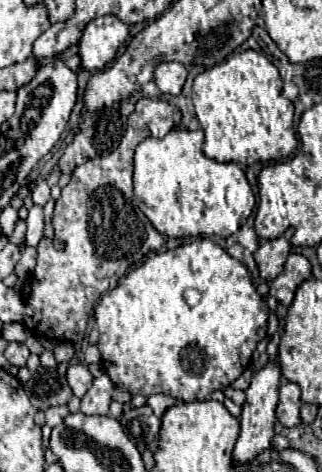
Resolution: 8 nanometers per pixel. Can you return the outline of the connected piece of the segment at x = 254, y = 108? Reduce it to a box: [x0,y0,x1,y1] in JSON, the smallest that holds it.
[193,49,297,167]

